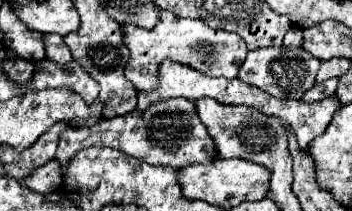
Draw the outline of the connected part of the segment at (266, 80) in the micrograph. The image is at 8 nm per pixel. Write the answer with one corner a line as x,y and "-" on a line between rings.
263,47
247,53
245,63
239,69
239,79
247,85
255,85
275,97
285,99
301,99
307,89
315,85
315,75
319,71
319,59
311,57
303,47
287,49
287,47

